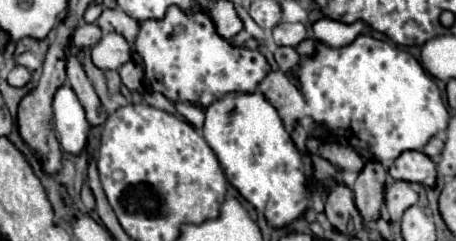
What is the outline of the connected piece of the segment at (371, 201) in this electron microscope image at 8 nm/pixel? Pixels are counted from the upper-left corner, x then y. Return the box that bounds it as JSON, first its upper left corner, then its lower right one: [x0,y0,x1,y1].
[352,161,386,225]

